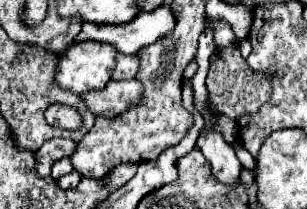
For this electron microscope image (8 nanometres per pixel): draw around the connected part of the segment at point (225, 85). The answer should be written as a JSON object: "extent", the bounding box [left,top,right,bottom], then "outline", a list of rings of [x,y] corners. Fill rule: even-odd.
{"extent":[206,45,272,119],"outline":[[[236,45],[220,47],[212,53],[212,57],[210,57],[210,71],[208,71],[208,77],[206,77],[206,87],[208,87],[208,93],[210,93],[210,107],[216,113],[224,113],[224,115],[236,119],[238,115],[258,111],[260,105],[264,105],[270,99],[270,95],[272,95],[270,79],[252,71],[244,57],[240,55],[240,49]],[[212,57],[219,57],[219,64],[212,64]],[[213,67],[217,71],[212,74]]]}

